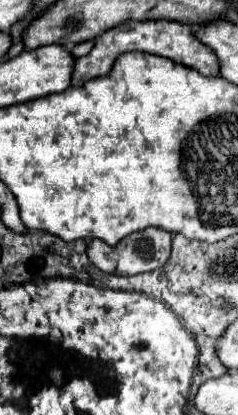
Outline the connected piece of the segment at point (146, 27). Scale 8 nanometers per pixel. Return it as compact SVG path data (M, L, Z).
M158 19L158 21L124 21L124 23L104 31L100 37L96 37L92 51L74 61L72 87L82 87L88 79L106 75L112 69L112 63L116 61L116 57L122 53L128 53L128 51L142 51L142 53L168 57L180 65L196 69L202 75L216 75L218 73L216 57L212 55L212 51L208 51L208 47L204 47L192 35L192 29L188 25L176 23L176 21L164 21L164 19Z

